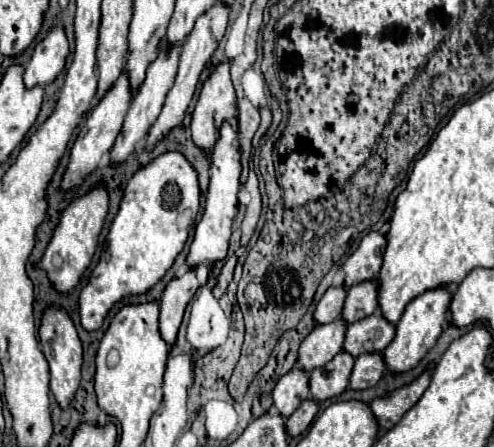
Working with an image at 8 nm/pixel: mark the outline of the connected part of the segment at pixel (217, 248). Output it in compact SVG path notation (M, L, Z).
M223 120L219 138L215 142L215 148L211 152L211 182L209 192L203 208L203 216L199 224L195 226L195 238L191 242L191 250L187 256L187 264L197 268L203 262L215 264L217 260L223 260L227 256L229 236L231 236L231 224L237 214L237 194L241 188L241 146L239 146L239 130L233 128L229 120Z

